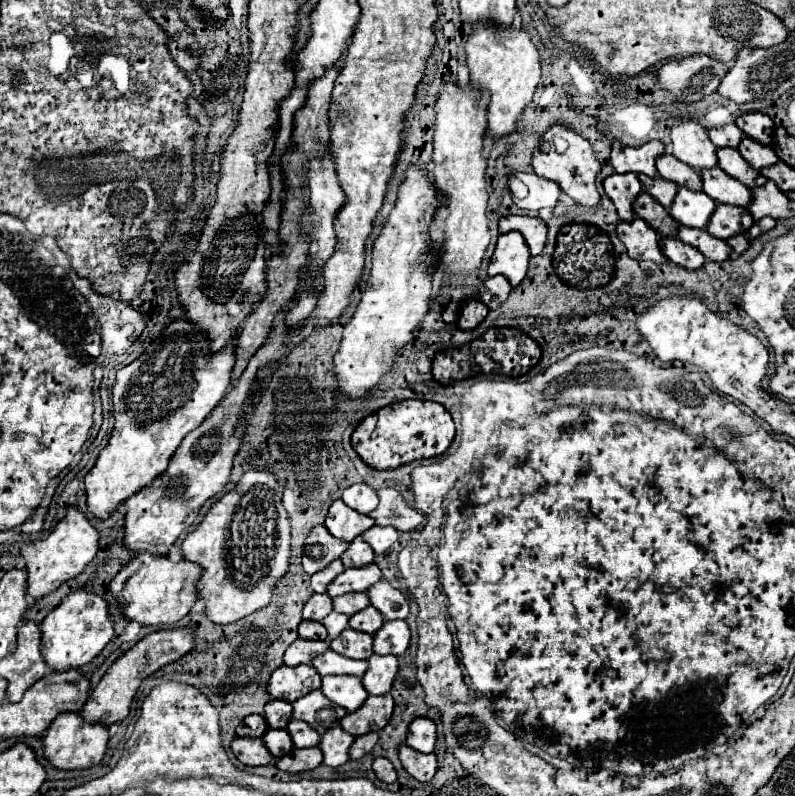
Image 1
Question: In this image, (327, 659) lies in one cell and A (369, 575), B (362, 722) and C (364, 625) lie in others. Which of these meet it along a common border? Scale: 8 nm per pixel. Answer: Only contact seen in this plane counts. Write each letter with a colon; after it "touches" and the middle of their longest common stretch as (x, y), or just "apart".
A: apart
B: apart
C: apart

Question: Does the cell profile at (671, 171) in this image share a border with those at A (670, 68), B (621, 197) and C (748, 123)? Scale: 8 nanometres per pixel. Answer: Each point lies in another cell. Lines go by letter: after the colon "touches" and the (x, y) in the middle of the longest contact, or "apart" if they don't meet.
A: apart
B: apart
C: apart

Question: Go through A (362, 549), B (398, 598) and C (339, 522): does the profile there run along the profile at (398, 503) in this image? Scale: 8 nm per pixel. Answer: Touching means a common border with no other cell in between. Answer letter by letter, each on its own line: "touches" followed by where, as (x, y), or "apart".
A: apart
B: apart
C: touches (372, 518)

